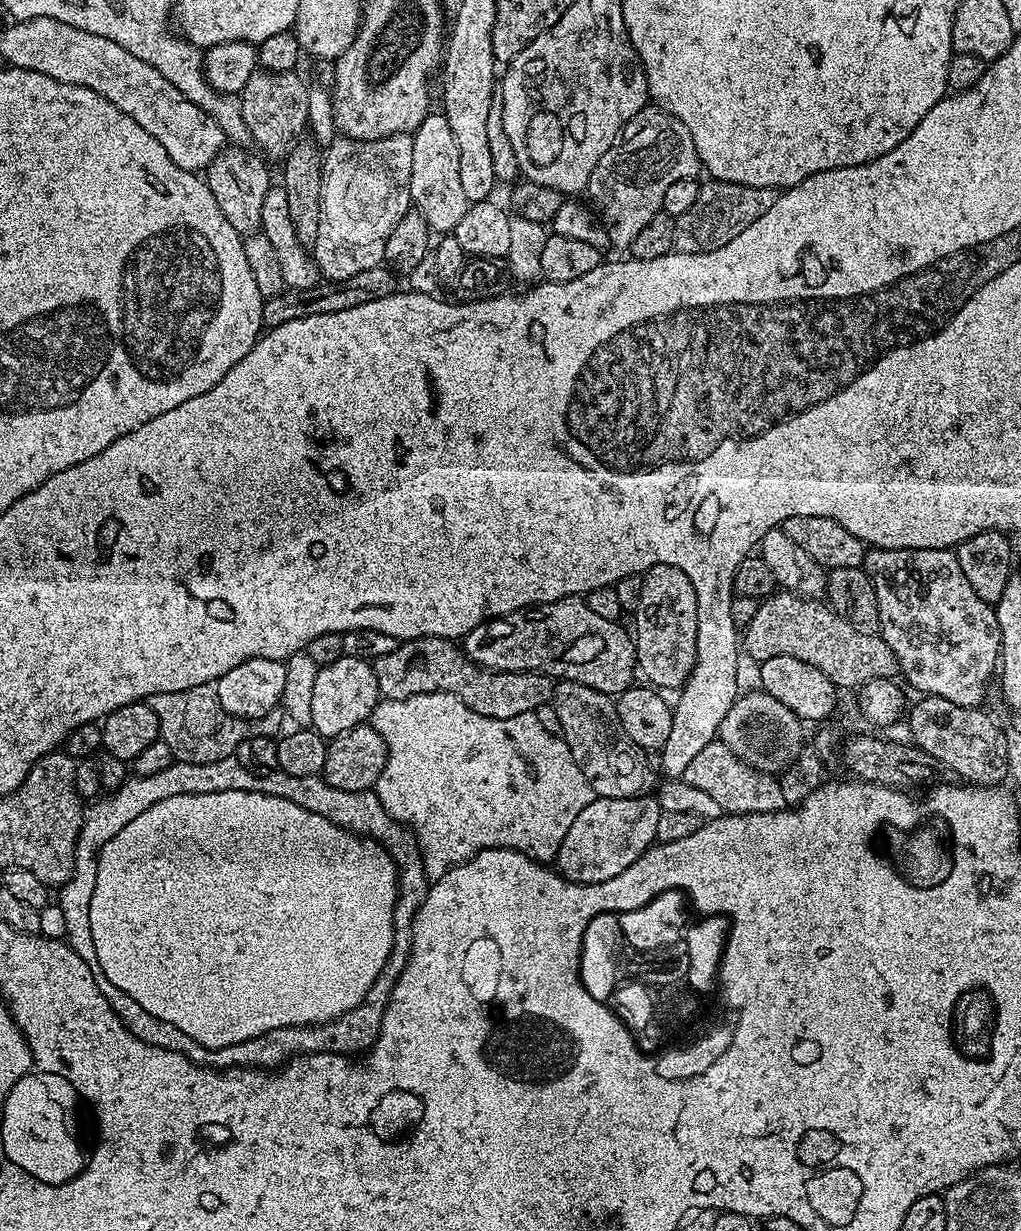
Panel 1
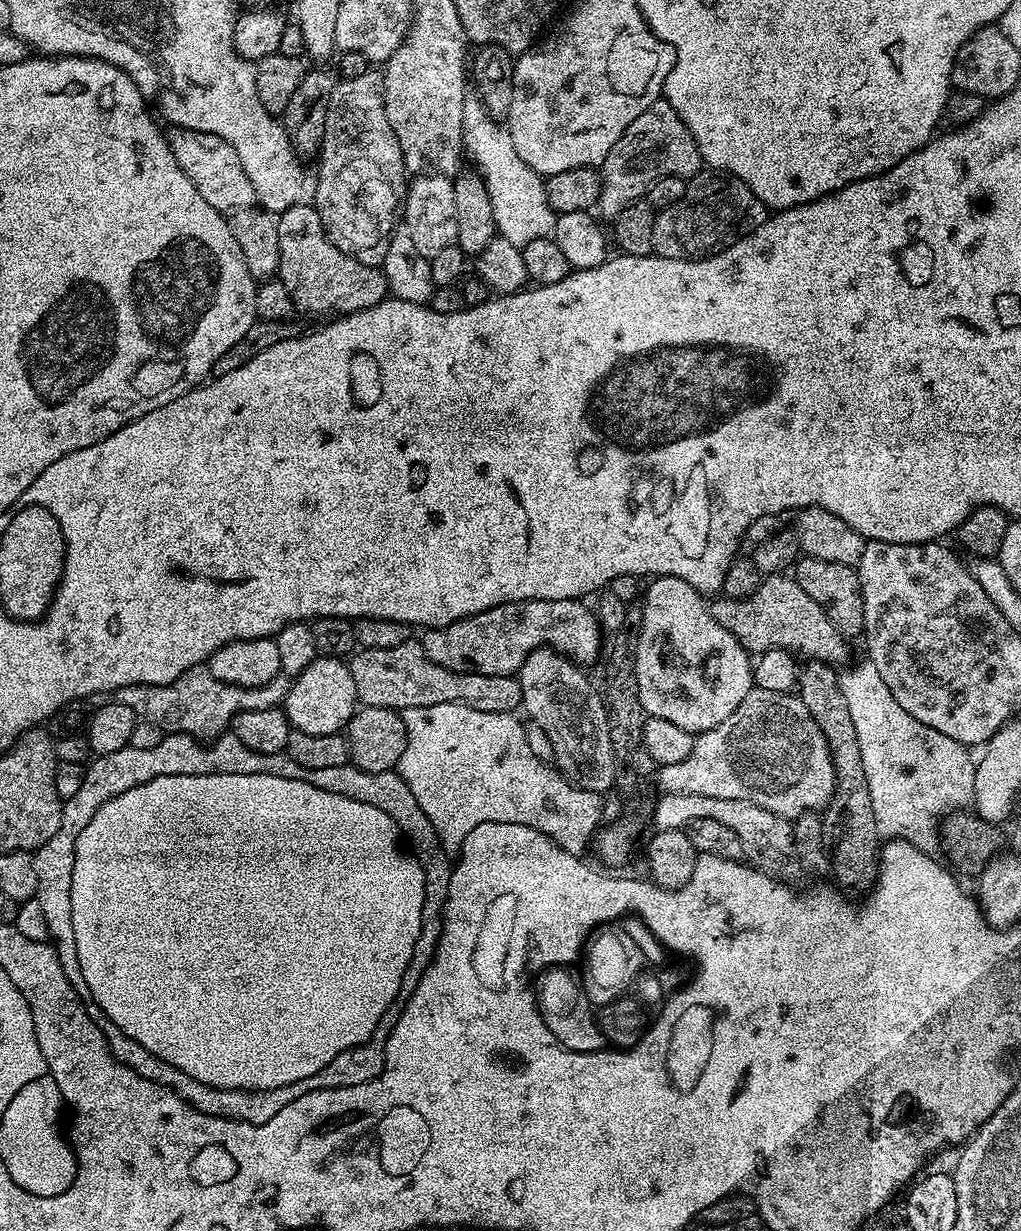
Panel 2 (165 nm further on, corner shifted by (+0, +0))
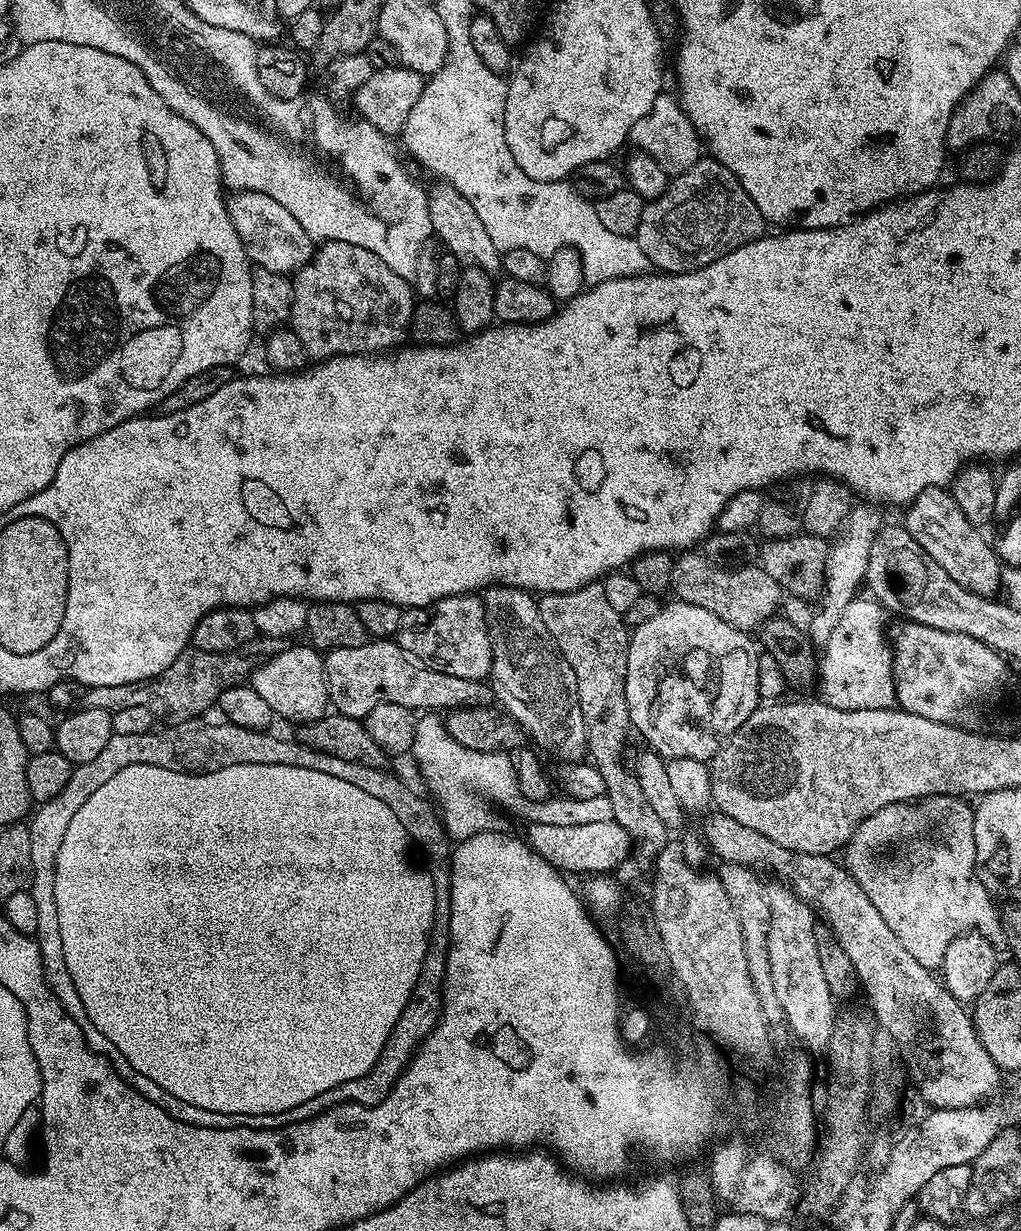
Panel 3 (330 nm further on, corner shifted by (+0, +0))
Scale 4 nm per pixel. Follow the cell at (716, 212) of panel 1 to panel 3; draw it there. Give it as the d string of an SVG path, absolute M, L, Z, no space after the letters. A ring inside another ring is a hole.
M701 158L694 166L690 166L690 170L675 173L668 181L668 189L658 198L645 203L635 238L638 246L642 246L649 265L667 274L698 270L730 254L730 250L738 250L738 246L746 246L760 239L765 232L764 216L758 210L754 198L746 194L738 178L734 178L734 174L730 174L730 170L724 164L711 158Z

